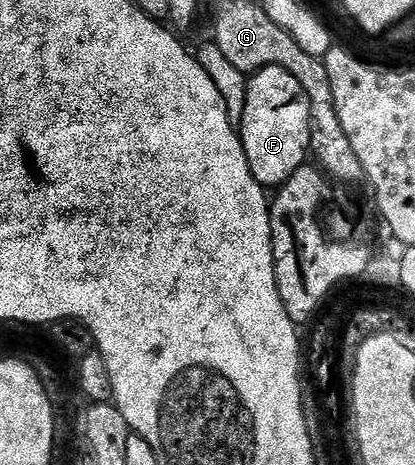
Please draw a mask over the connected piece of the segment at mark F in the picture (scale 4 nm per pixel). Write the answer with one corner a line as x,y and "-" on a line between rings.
262,67
255,75
248,79
248,88
246,89
246,105
242,109
242,121
238,124
240,140
246,149
246,161
250,161
250,173
254,173
254,181
261,183
265,189
279,189
284,182
287,181
294,172
300,167
305,166
306,160
309,158
310,148
312,145
312,114
310,113
310,101
306,97
306,93
302,89
300,82
290,73
286,73
286,69
281,67

